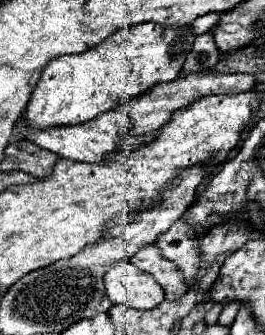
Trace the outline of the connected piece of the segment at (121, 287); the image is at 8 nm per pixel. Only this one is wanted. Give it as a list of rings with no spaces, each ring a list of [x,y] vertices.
[[[131,261],[113,263],[107,269],[105,289],[107,297],[115,305],[125,305],[141,311],[149,311],[165,299],[163,287],[149,273],[135,267]]]

